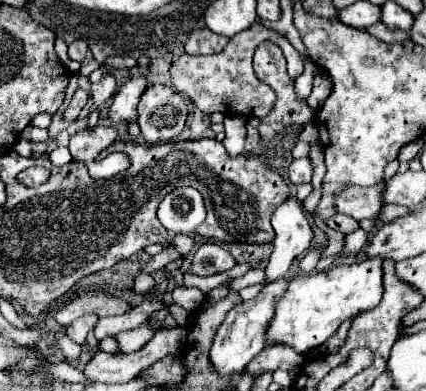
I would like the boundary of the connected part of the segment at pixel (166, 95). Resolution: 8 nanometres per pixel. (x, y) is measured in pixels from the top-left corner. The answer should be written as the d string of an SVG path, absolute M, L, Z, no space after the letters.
M167 85L147 87L137 111L137 123L147 143L165 143L179 137L187 119L185 99Z

